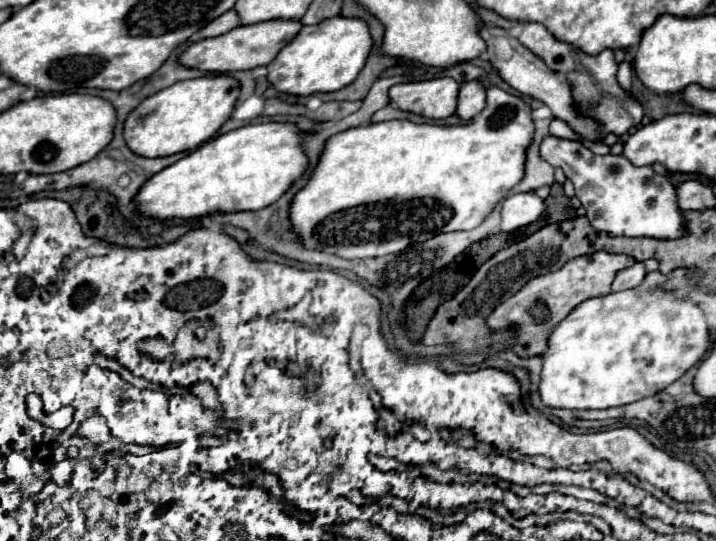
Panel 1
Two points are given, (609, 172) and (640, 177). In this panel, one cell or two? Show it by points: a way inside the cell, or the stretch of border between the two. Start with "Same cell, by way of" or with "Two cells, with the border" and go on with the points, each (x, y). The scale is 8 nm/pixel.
Same cell, by way of (624, 175)

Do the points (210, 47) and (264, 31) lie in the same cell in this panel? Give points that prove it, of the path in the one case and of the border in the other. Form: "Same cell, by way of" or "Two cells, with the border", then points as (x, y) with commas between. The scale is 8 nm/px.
Same cell, by way of (237, 51)

